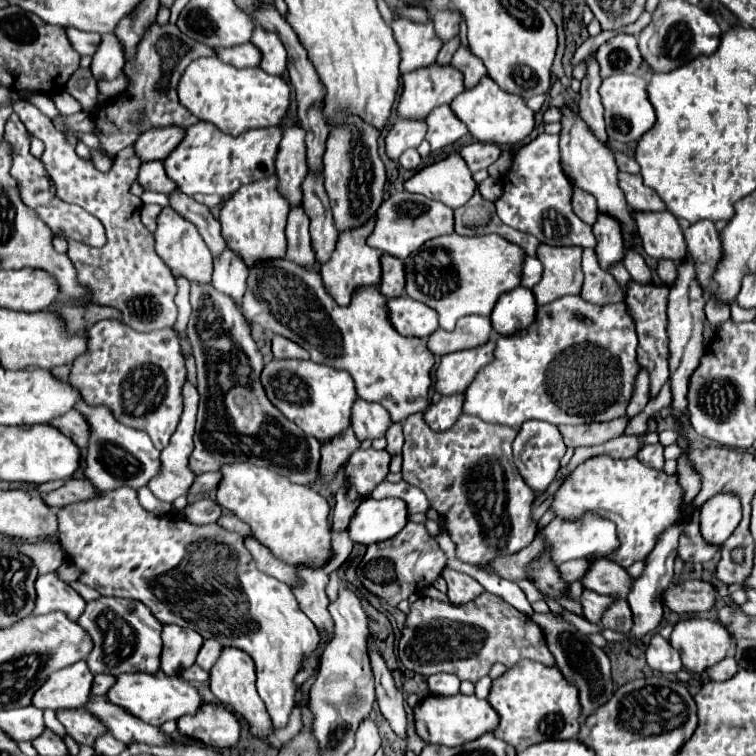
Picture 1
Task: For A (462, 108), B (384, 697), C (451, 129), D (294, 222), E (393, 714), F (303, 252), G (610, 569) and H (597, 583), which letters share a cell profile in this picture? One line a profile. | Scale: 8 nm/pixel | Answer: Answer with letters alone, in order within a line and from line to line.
A
B E
C
D F
G H

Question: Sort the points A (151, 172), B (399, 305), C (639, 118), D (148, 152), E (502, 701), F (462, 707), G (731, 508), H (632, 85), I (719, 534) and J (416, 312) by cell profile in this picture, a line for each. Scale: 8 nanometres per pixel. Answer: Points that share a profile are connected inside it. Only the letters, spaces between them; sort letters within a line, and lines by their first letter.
A
B J
C H
D
E
F
G I

